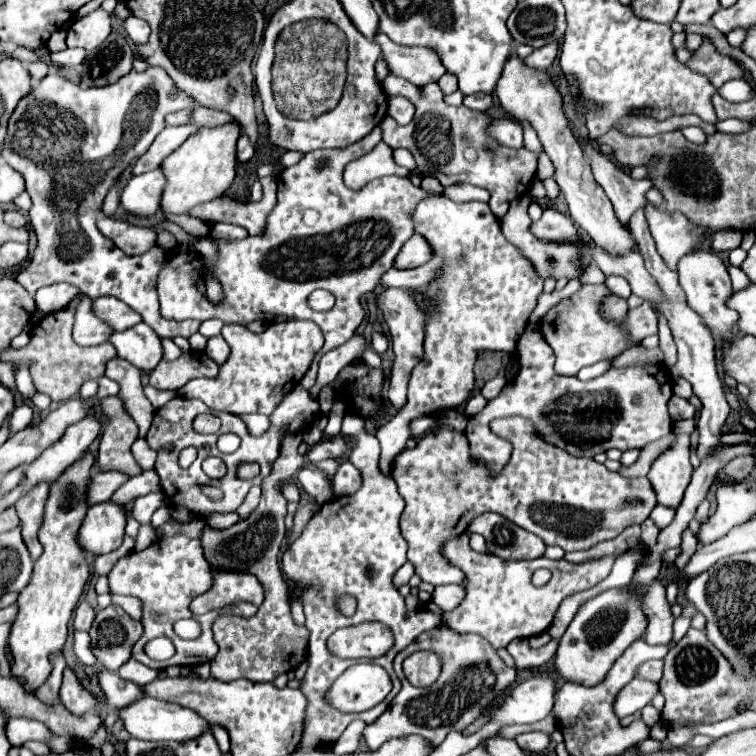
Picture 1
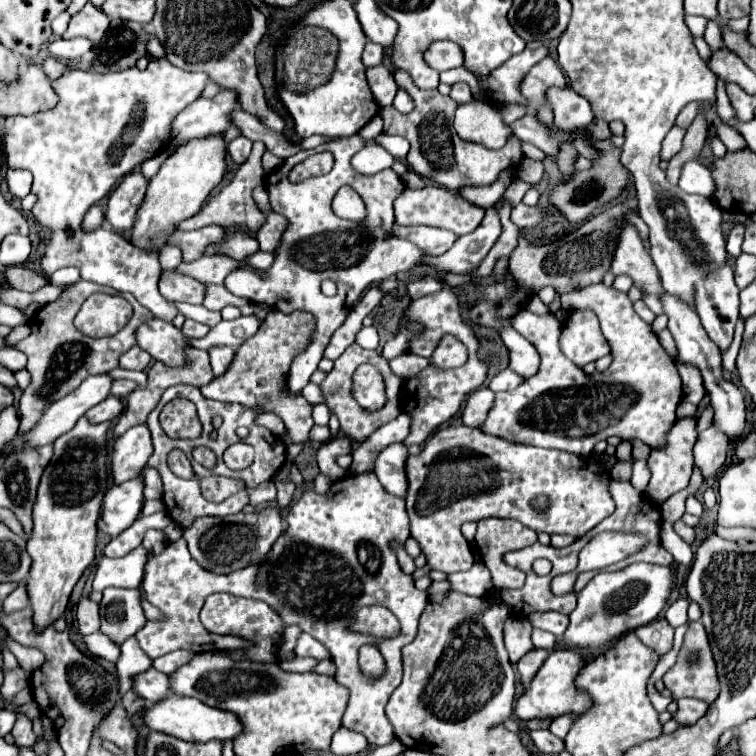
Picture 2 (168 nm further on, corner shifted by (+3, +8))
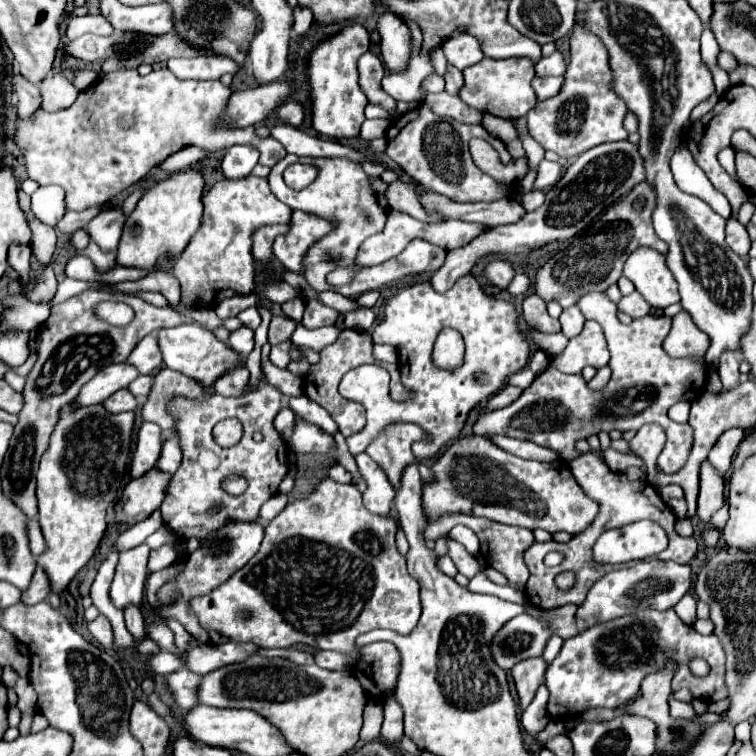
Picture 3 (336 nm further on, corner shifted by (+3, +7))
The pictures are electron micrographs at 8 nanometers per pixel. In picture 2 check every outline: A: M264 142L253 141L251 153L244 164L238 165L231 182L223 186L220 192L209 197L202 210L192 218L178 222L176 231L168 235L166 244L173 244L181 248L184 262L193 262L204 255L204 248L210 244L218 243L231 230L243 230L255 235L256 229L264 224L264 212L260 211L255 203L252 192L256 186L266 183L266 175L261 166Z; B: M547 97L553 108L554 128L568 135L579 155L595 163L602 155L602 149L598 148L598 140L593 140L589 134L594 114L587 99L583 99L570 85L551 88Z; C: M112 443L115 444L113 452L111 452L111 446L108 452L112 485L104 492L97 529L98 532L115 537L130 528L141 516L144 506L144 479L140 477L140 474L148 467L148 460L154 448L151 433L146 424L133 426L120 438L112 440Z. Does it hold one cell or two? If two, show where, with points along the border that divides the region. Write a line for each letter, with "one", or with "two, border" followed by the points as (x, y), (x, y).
A: two, border (176, 229), (193, 230), (205, 225), (217, 224), (227, 231)
B: one
C: two, border (139, 477), (137, 476), (112, 485)

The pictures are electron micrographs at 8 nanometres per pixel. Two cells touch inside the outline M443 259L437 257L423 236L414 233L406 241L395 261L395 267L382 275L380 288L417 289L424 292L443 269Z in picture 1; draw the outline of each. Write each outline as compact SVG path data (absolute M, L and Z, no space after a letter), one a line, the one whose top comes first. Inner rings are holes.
M414 233L400 250L395 261L395 268L418 268L418 266L423 266L426 262L429 262L434 255L433 248L423 239L423 236Z
M434 255L423 266L410 269L398 269L392 267L389 272L382 275L379 281L380 288L400 288L403 290L417 289L424 292L435 278L439 277L443 269L443 259Z

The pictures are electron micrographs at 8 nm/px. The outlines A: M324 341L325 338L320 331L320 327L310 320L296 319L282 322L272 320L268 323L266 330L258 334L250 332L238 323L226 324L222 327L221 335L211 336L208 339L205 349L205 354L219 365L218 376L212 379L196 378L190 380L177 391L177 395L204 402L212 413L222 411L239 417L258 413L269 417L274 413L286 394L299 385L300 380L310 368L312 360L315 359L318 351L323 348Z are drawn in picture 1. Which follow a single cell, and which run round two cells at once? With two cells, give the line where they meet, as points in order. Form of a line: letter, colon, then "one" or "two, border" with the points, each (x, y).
A: two, border (221, 335), (229, 345), (230, 351), (229, 356), (219, 365)

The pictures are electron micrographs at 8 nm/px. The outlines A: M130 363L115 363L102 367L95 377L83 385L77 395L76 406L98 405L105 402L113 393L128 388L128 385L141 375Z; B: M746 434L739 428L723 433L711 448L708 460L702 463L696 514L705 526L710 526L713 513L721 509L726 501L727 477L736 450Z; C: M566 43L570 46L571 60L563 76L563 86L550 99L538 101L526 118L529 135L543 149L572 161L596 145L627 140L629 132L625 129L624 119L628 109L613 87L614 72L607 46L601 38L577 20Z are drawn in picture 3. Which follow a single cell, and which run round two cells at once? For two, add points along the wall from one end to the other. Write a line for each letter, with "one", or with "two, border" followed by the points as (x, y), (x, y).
A: one
B: two, border (708, 460), (707, 462), (710, 466), (721, 477), (726, 479)
C: one

